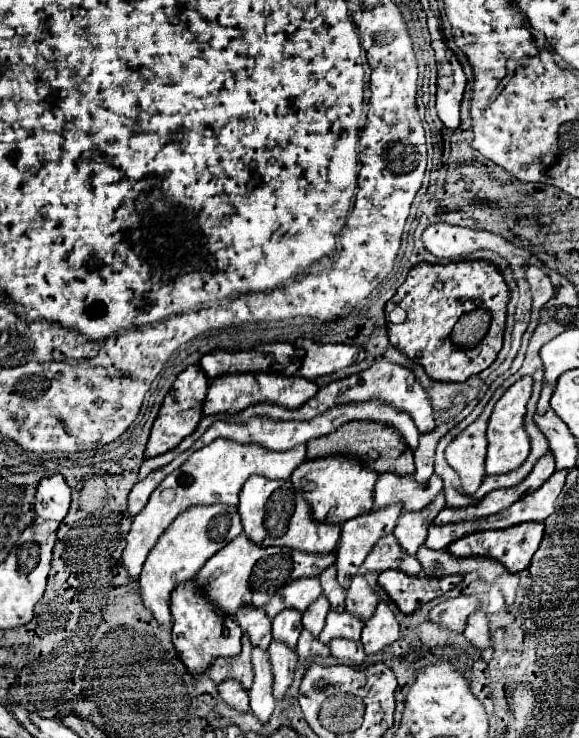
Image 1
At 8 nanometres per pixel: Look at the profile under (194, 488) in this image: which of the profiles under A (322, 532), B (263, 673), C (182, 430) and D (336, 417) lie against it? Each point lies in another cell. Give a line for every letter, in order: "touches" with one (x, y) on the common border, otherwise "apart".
A: touches (261, 476)
B: apart
C: apart
D: touches (246, 444)

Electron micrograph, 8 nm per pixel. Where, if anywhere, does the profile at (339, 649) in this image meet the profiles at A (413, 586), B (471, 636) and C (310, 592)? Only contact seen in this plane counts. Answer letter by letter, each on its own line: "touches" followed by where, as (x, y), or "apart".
A: apart
B: apart
C: apart

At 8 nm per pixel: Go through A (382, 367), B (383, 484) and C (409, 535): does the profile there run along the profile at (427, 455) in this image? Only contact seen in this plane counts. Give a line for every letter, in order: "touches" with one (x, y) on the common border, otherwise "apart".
A: touches (429, 431)
B: touches (420, 484)
C: apart

